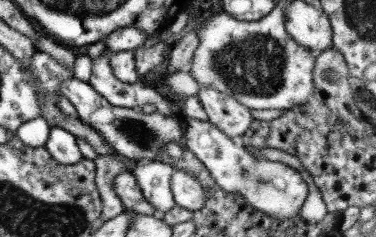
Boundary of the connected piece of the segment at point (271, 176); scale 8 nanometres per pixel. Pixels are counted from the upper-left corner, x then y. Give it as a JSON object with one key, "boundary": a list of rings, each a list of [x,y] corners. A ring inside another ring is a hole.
{"boundary":[[[184,120],[183,138],[183,147],[192,151],[204,163],[215,184],[224,192],[240,194],[252,209],[283,221],[300,214],[309,189],[299,171],[246,150],[239,141],[228,138],[208,120]]]}

